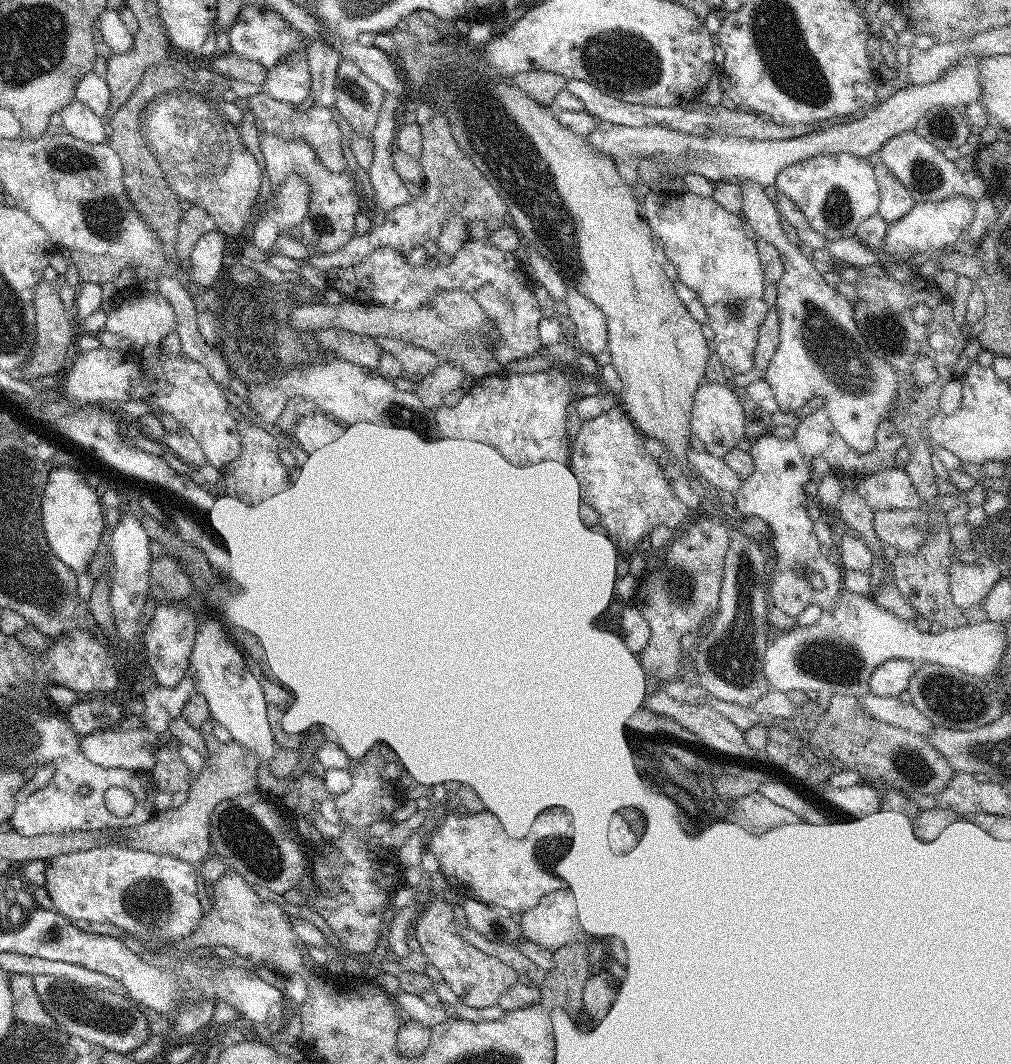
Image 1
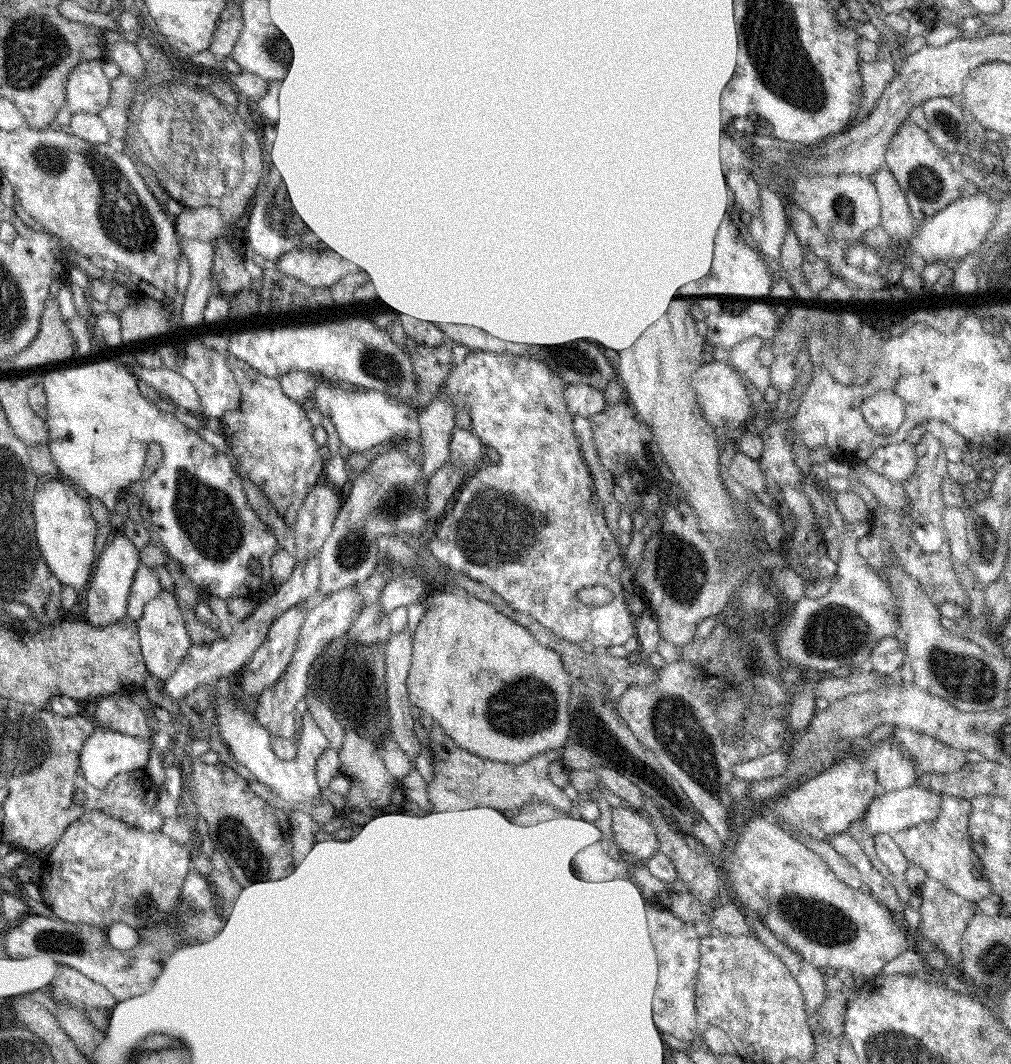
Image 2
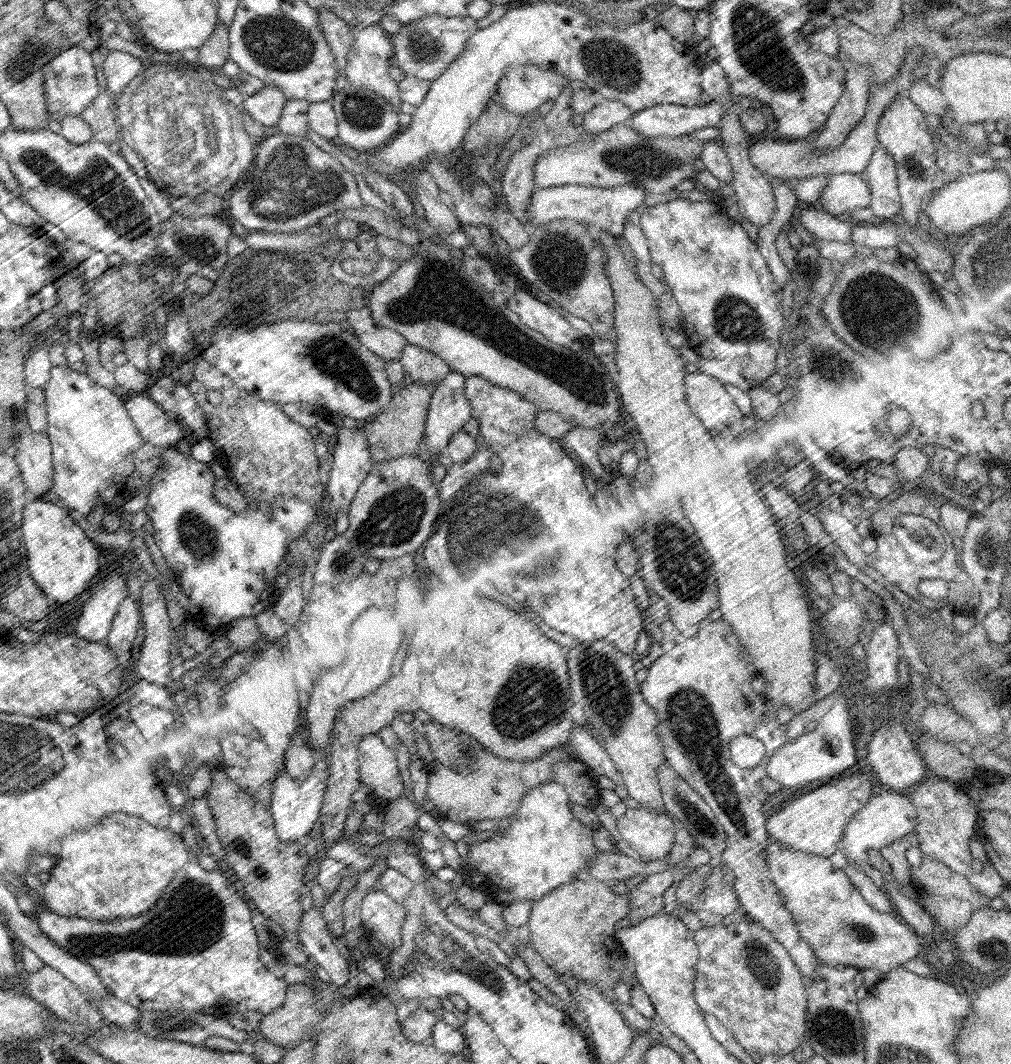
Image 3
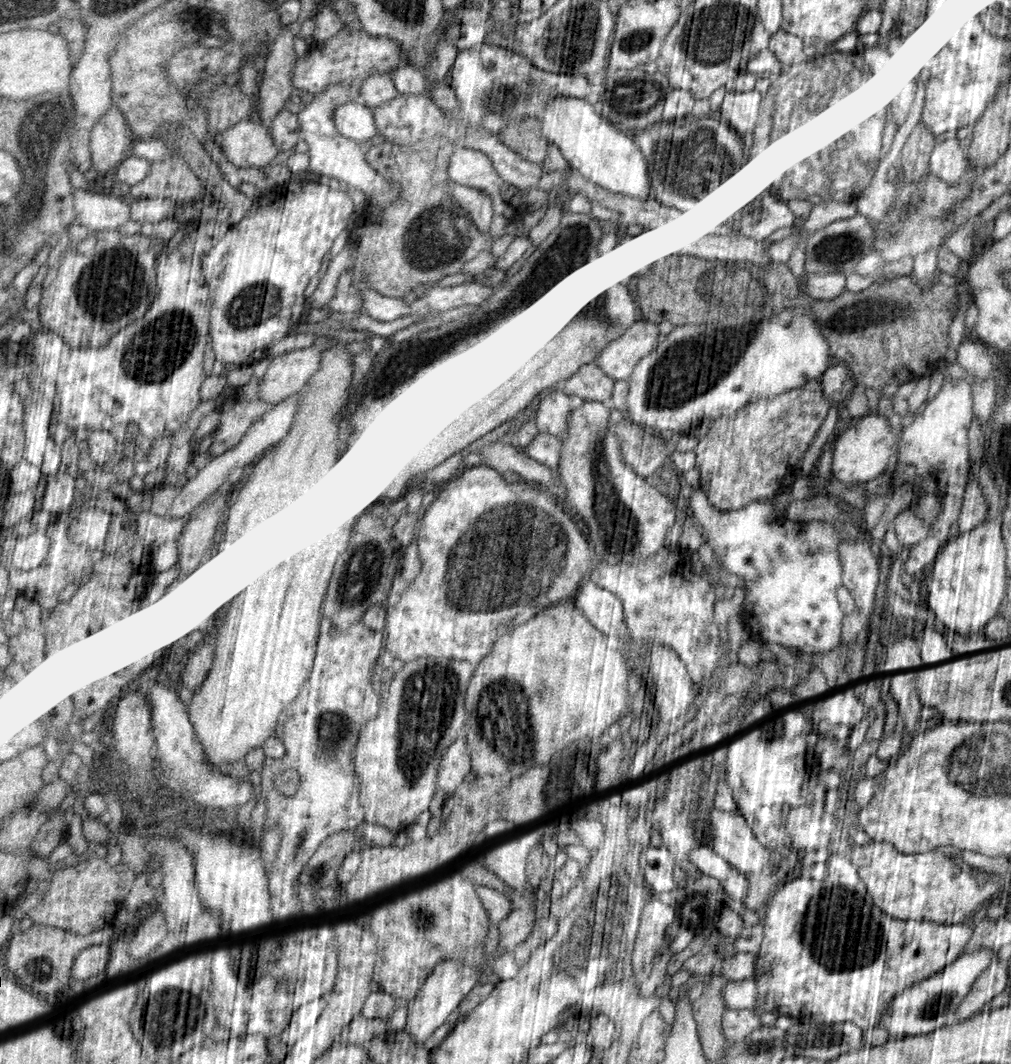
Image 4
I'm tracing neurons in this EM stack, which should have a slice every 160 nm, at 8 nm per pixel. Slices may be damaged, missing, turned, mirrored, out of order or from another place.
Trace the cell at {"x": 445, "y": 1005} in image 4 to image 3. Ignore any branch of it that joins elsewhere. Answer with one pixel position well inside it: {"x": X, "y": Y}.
{"x": 613, "y": 1037}

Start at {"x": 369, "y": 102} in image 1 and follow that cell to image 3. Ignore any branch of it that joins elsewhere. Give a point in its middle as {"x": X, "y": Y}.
{"x": 339, "y": 35}

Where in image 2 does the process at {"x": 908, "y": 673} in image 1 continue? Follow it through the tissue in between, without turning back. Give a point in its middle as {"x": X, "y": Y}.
{"x": 887, "y": 656}

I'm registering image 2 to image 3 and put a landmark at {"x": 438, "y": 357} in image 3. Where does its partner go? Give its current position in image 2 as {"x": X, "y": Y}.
{"x": 443, "y": 329}

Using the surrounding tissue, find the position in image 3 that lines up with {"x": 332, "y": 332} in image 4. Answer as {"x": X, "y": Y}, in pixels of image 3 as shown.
{"x": 658, "y": 352}

